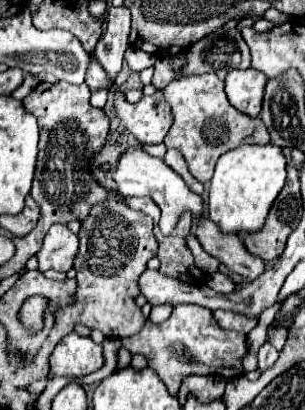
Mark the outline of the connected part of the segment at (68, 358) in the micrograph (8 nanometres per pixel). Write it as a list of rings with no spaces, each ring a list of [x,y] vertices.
[[[71,332],[55,346],[51,354],[51,374],[28,385],[27,389],[32,393],[40,393],[53,376],[81,378],[91,372],[97,372],[103,364],[103,346],[95,344],[87,336]]]

